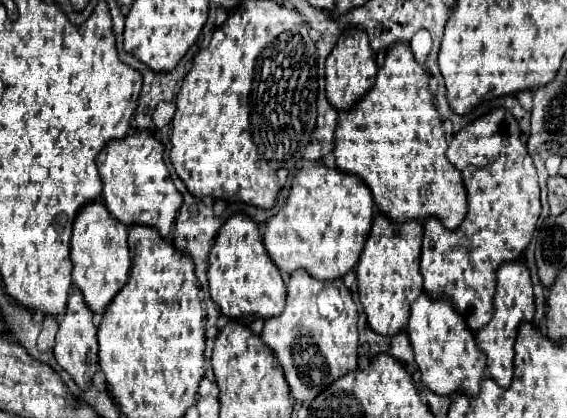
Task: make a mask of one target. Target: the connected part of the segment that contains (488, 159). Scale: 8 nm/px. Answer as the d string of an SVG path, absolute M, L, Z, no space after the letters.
M505 107L491 109L455 133L447 159L463 175L469 211L457 229L447 229L437 217L423 221L421 275L425 291L431 297L447 295L475 331L491 319L495 269L503 261L519 259L535 231L541 213L537 169L521 141L515 117Z

